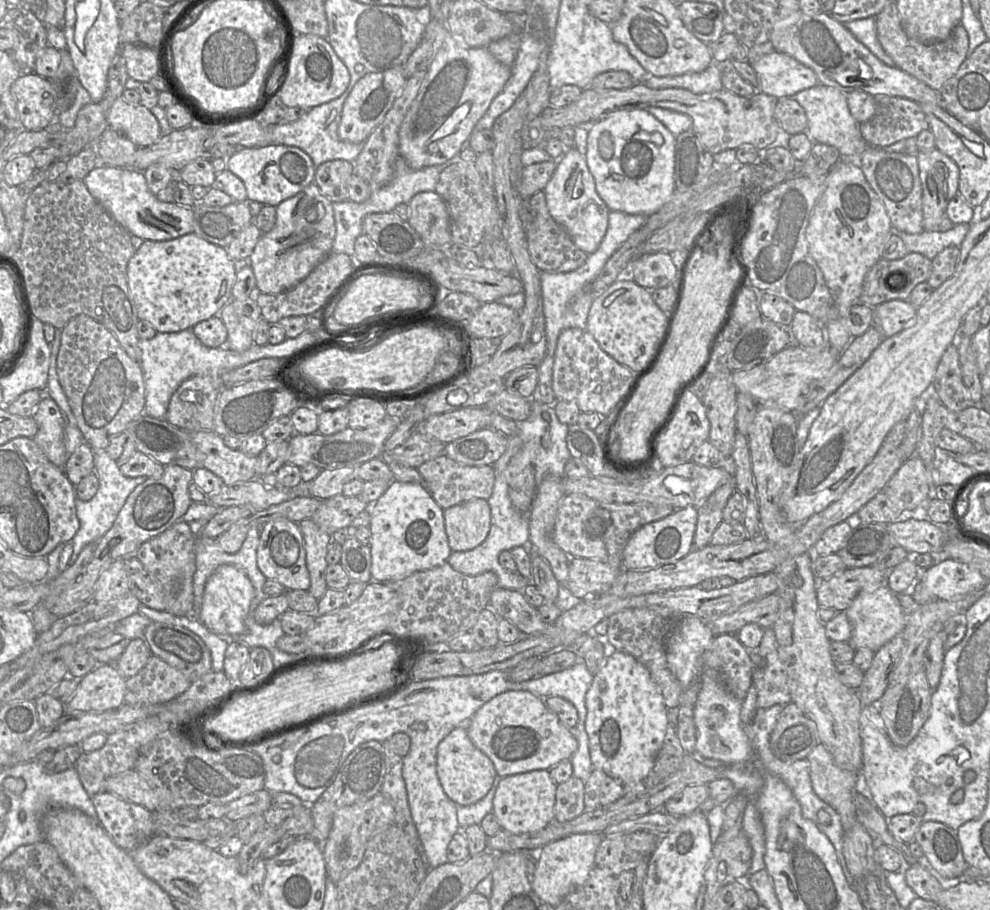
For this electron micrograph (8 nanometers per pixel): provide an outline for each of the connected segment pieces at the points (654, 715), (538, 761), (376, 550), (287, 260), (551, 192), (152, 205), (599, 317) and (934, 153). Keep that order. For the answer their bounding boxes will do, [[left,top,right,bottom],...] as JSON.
[[585,650,669,784],[467,690,578,777],[370,480,451,581],[248,182,336,294],[543,147,610,255],[83,164,193,241],[587,280,666,372],[918,148,959,231]]

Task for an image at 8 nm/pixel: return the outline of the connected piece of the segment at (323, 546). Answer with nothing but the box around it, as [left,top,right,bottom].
[299,519,331,600]

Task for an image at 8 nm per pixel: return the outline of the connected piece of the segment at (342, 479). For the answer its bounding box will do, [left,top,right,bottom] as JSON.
[309,467,357,500]

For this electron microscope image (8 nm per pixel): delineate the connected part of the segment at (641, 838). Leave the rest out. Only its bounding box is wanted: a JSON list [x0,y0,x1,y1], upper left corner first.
[595,830,660,876]

